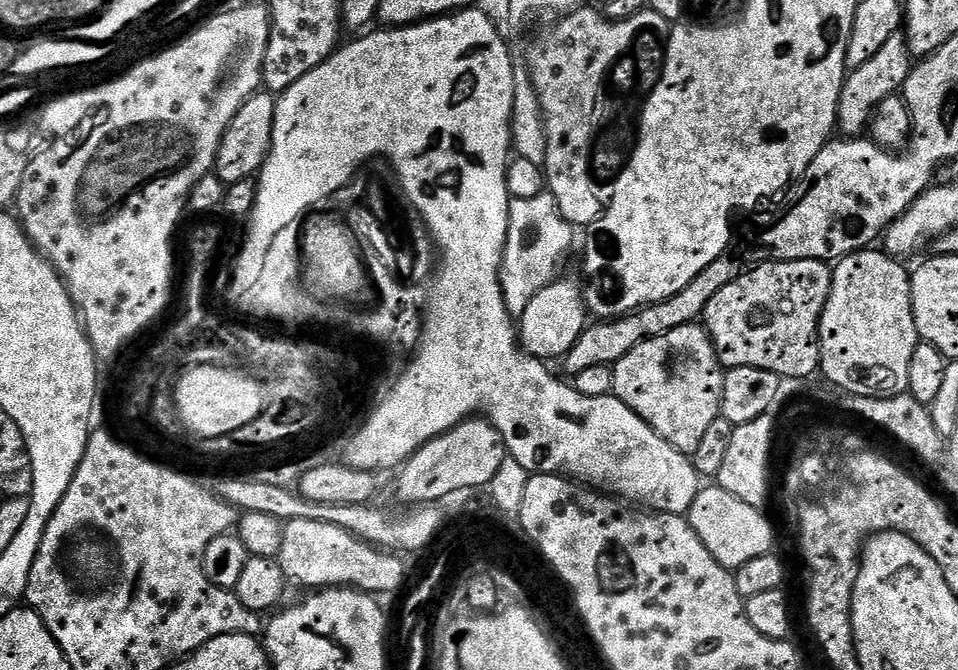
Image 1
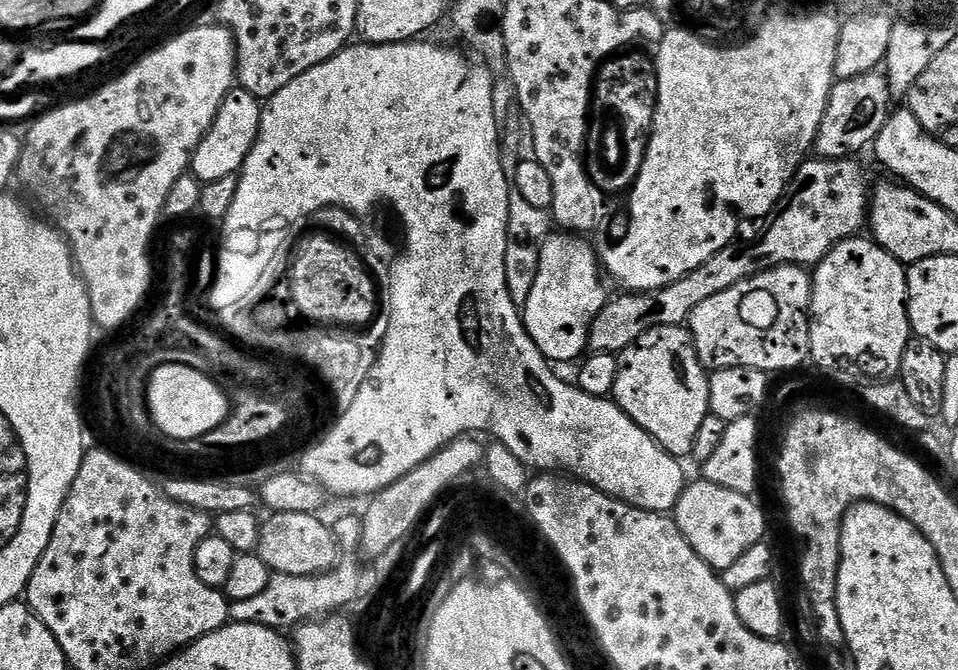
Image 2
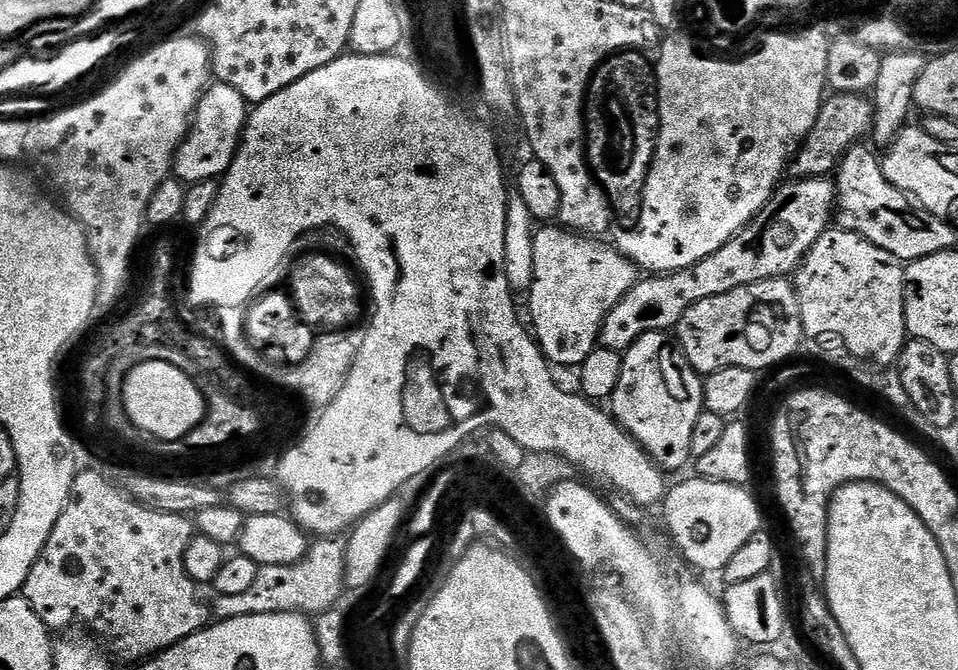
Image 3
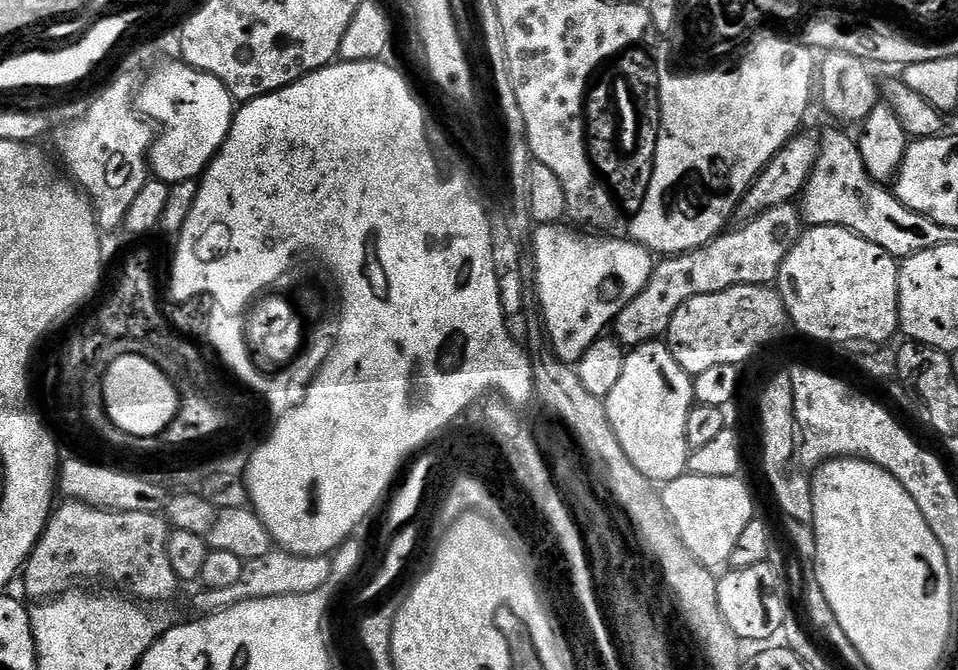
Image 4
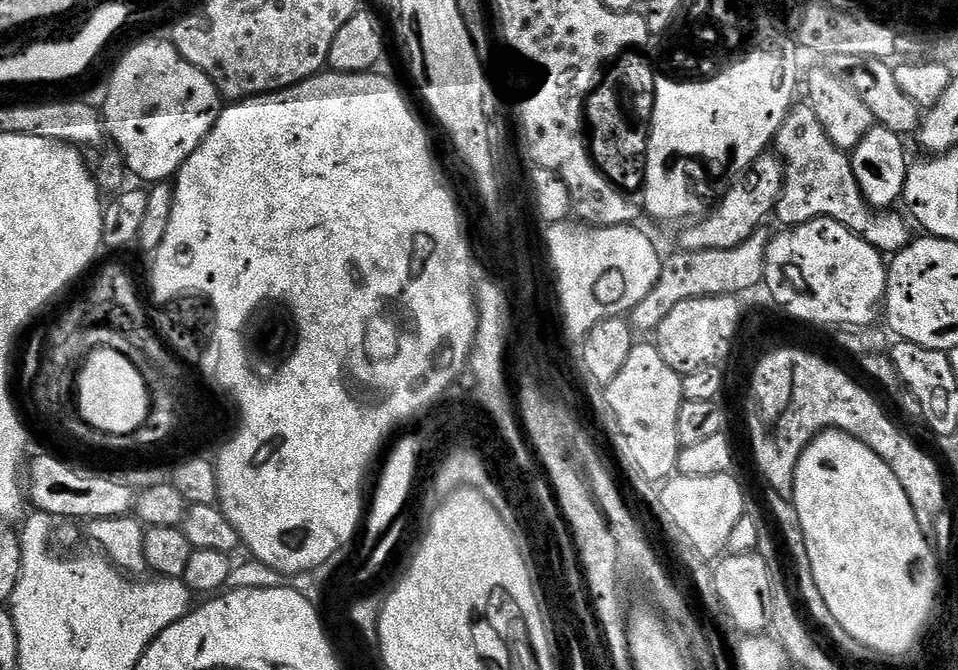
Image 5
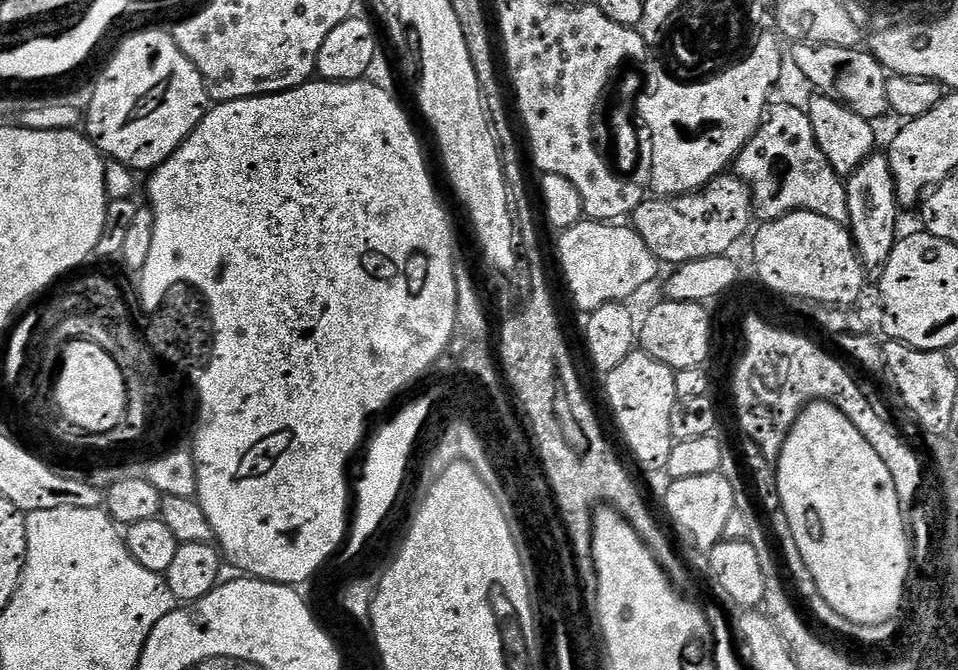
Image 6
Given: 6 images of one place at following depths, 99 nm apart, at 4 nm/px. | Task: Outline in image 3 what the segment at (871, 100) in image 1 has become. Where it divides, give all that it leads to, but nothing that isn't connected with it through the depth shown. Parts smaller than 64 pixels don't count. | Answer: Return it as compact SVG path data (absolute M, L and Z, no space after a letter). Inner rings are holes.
M837 92L829 95L820 107L818 118L806 134L804 143L796 151L790 161L790 172L793 177L807 178L810 176L831 177L840 166L840 159L852 147L865 139L872 126L872 100L864 94L842 94Z

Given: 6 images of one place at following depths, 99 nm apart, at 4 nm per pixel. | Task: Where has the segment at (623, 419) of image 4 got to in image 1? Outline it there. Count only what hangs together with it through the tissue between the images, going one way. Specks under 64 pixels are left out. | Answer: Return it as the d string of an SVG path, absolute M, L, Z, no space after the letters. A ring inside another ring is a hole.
M699 323L687 324L634 346L634 350L630 350L630 354L626 354L612 368L612 391L615 399L621 400L630 410L634 410L634 414L645 420L663 440L670 442L670 446L685 454L691 454L698 450L710 422L721 416L720 403L725 371L724 365L716 356L716 348L712 345L707 328Z

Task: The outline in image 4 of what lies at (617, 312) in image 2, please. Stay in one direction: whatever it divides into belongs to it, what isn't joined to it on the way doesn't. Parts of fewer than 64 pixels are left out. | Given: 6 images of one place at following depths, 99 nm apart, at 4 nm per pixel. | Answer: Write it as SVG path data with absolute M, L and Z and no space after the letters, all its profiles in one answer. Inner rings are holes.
M795 203L782 204L758 214L753 220L745 220L739 225L737 232L725 231L715 236L702 248L695 248L689 252L683 252L680 256L670 256L661 259L653 267L648 285L630 301L630 303L617 314L614 321L614 339L620 343L625 350L637 348L639 344L645 344L648 340L663 337L670 326L670 318L682 302L690 302L690 298L702 294L718 294L727 288L734 286L768 286L773 283L786 258L786 254L798 242L802 231L802 217L799 207Z

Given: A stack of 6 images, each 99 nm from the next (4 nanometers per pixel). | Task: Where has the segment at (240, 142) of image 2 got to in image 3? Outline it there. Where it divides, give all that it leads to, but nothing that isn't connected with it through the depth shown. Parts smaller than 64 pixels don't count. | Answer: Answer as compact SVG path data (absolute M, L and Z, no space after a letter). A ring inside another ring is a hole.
M213 83L200 100L188 137L176 152L175 179L184 181L185 185L220 180L234 162L236 151L240 149L240 137L244 135L249 111L248 101L242 98L242 94L238 94L238 90L234 90L234 86Z

